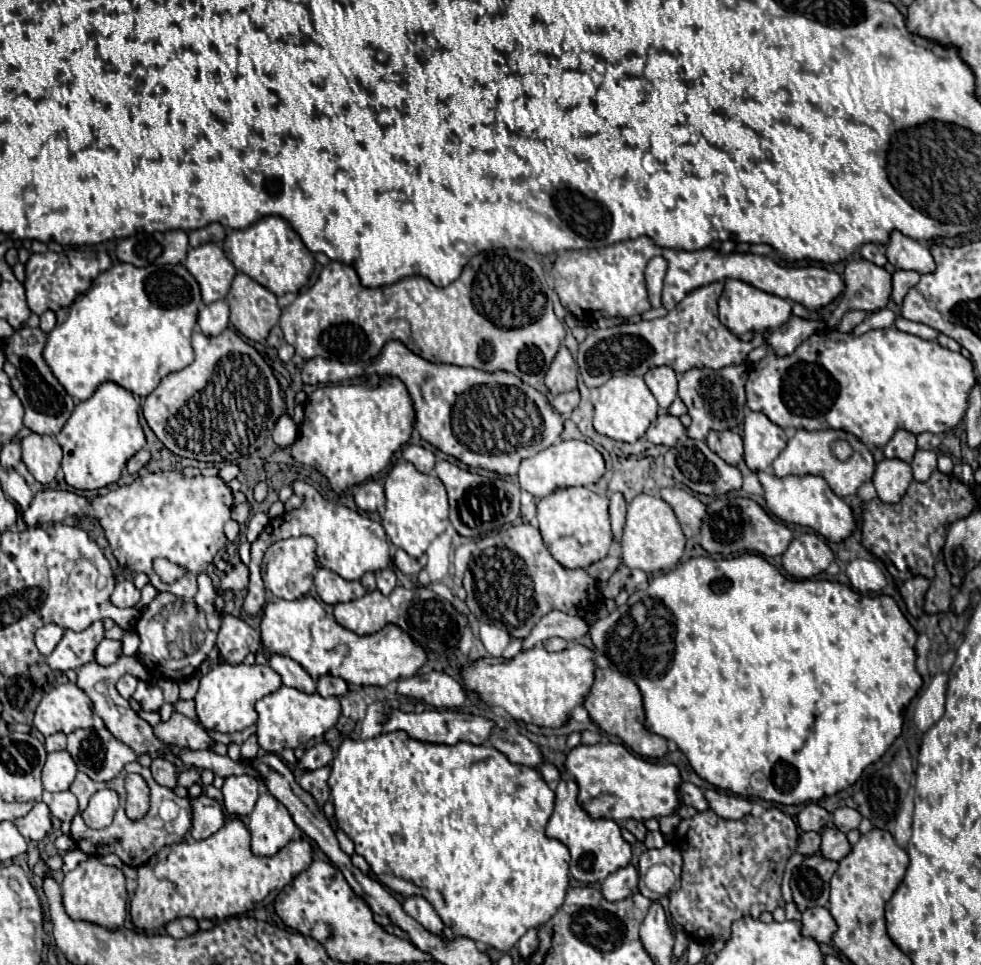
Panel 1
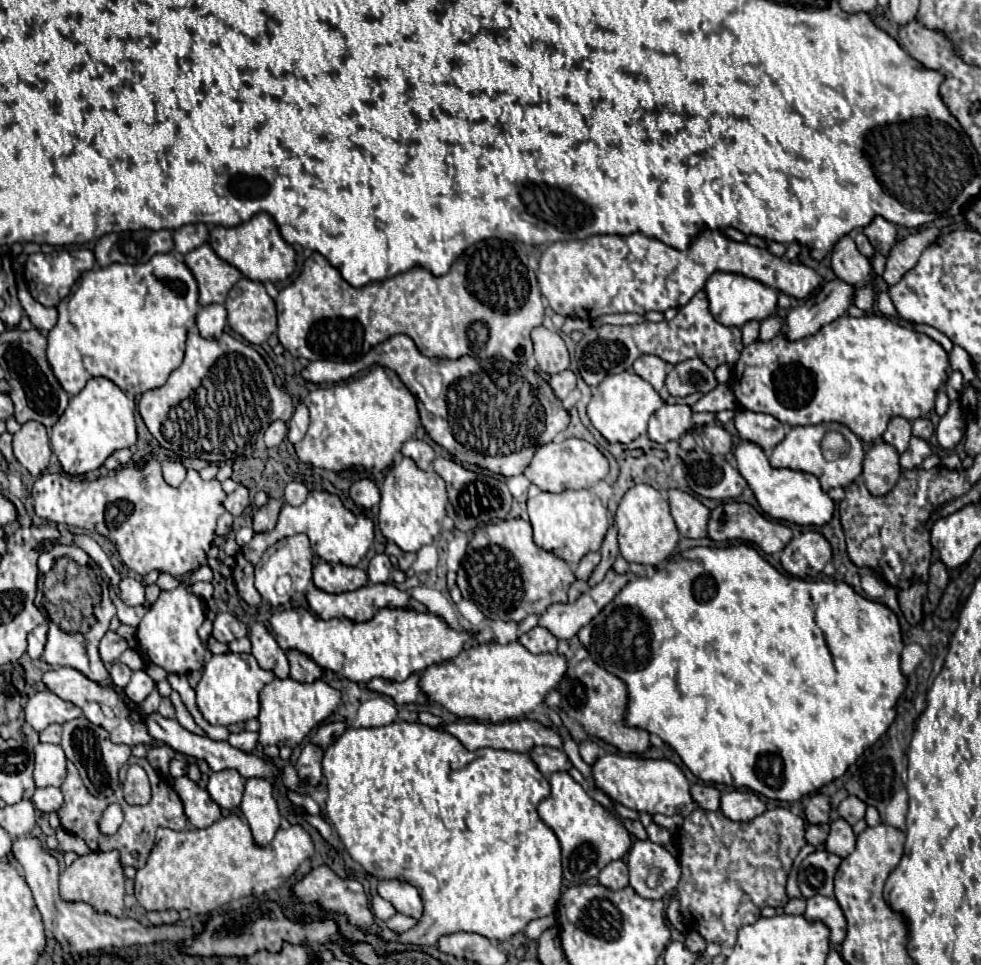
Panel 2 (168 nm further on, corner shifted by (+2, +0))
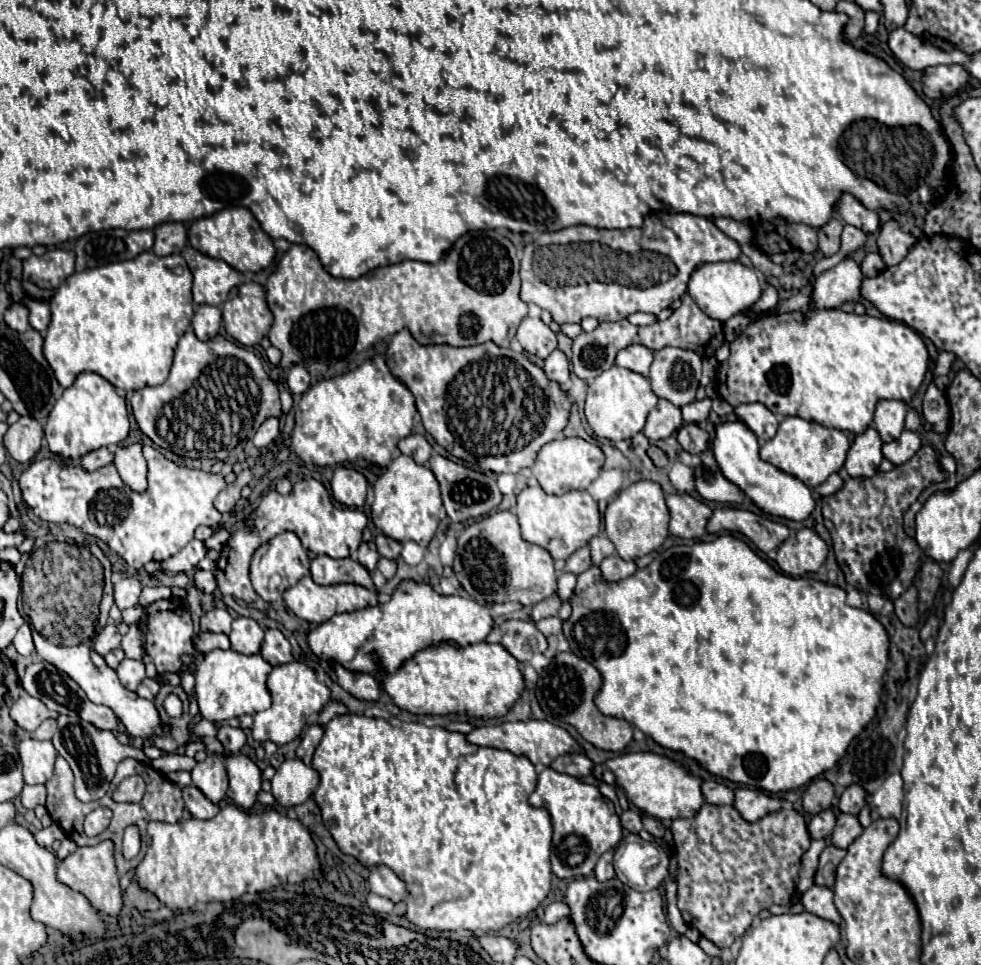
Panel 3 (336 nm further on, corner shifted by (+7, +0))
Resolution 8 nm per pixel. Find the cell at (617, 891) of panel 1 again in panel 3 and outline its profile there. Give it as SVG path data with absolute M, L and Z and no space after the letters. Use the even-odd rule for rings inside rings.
M610 849L610 851L606 851L606 853L598 859L598 863L596 863L596 867L594 867L594 875L596 875L598 881L608 881L608 879L614 877L612 855L614 855L614 851Z

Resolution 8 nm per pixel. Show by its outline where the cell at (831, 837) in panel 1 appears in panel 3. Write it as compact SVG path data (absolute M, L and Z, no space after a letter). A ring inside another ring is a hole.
M840 813L838 821L836 821L836 829L832 833L832 843L840 849L846 849L860 833L862 833L862 825L860 825L858 817Z

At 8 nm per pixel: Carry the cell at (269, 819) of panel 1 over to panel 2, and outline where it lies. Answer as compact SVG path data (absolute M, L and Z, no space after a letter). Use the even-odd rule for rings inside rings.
M247 779L241 811L259 847L267 847L281 827L281 815L273 797L273 787L265 779Z

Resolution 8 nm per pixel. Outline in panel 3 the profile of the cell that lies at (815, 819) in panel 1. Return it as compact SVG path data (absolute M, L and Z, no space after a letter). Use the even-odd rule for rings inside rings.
M816 777L804 791L804 797L802 797L802 805L804 805L804 811L806 813L820 813L824 811L826 807L830 807L830 801L834 797L834 787L828 779L824 777Z

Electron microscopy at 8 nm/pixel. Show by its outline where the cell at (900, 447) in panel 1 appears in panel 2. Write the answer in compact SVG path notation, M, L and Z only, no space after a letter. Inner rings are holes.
M893 417L889 421L887 431L883 433L883 441L889 443L891 447L897 449L897 453L905 453L909 447L909 439L911 439L911 423L903 417Z

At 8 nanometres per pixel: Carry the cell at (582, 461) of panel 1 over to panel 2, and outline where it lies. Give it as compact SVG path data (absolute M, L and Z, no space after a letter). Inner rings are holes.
M571 437L571 439L563 439L561 443L551 441L547 445L541 445L541 449L537 449L533 461L529 463L523 475L541 491L561 493L565 489L589 489L597 481L601 481L607 473L609 473L609 463L603 457L603 453L595 445L583 439Z

